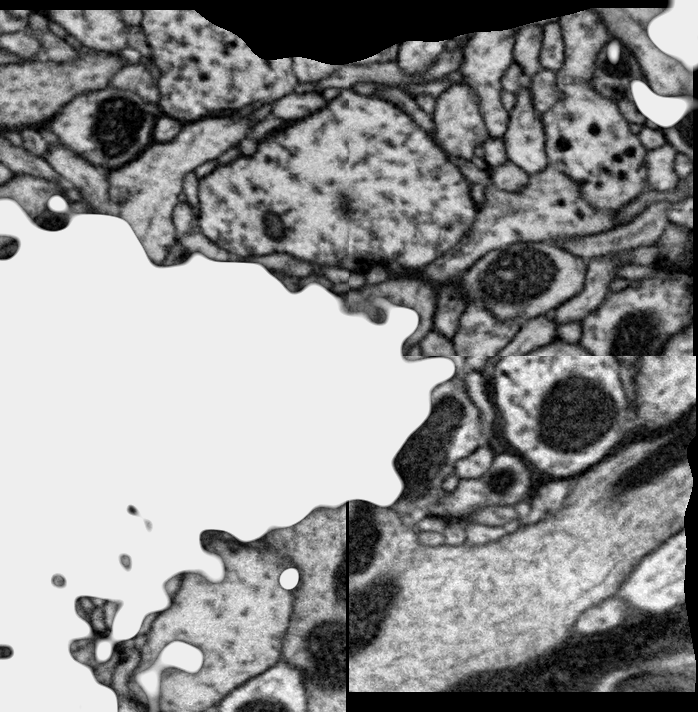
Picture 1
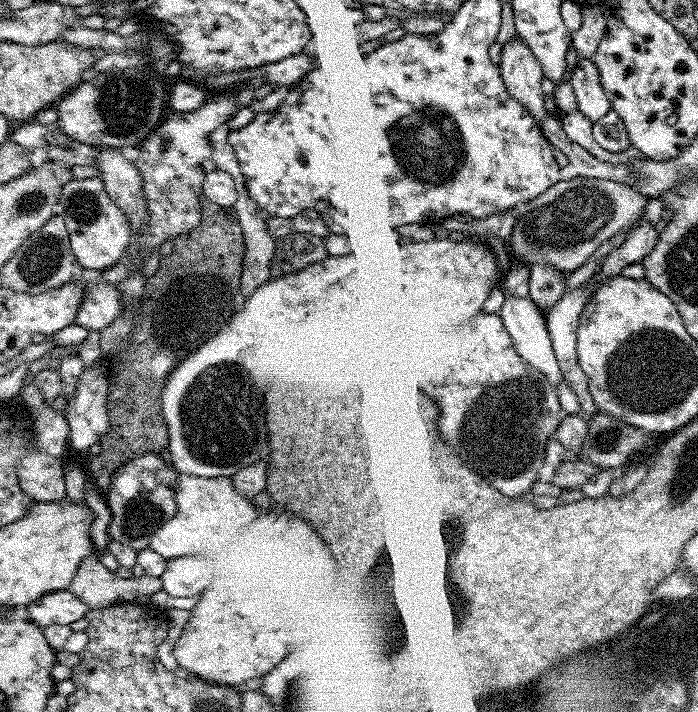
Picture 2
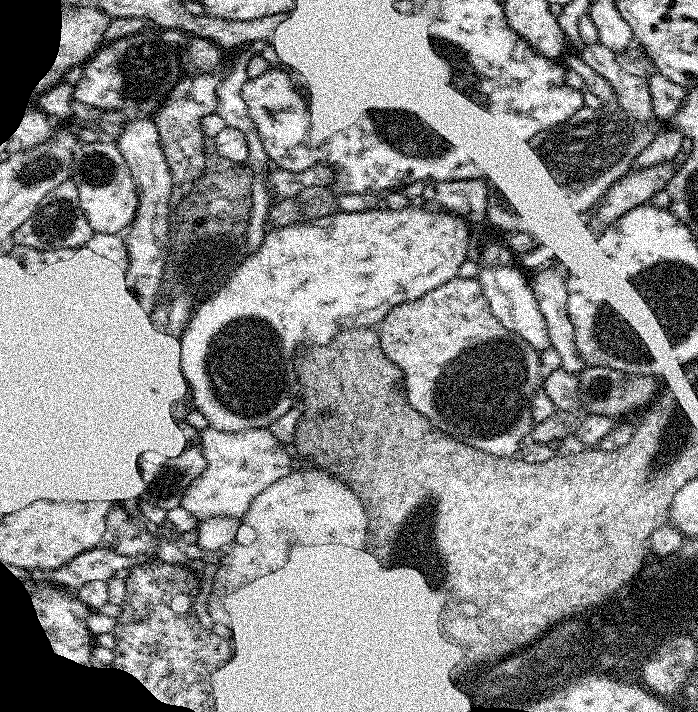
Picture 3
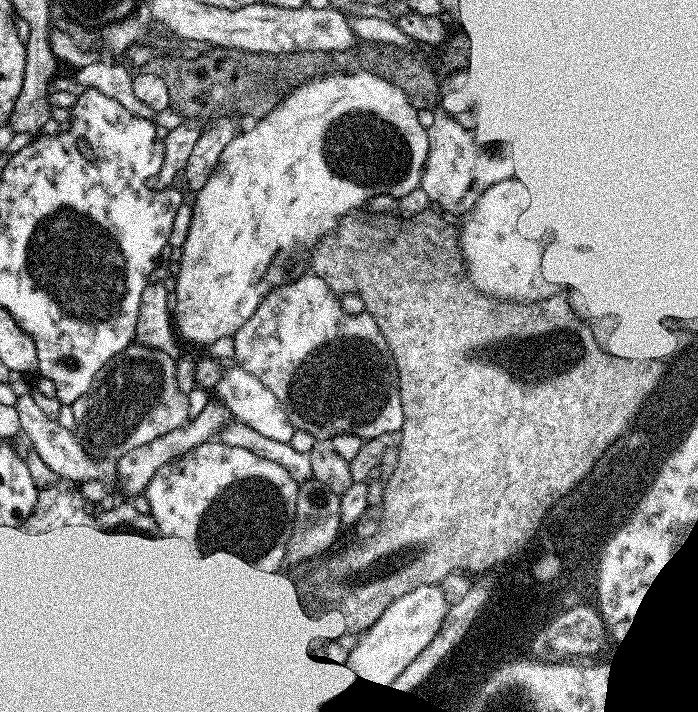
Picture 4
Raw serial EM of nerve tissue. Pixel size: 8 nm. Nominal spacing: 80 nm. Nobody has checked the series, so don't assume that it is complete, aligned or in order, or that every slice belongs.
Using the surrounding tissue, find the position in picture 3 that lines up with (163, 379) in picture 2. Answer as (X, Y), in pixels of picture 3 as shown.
(184, 335)

